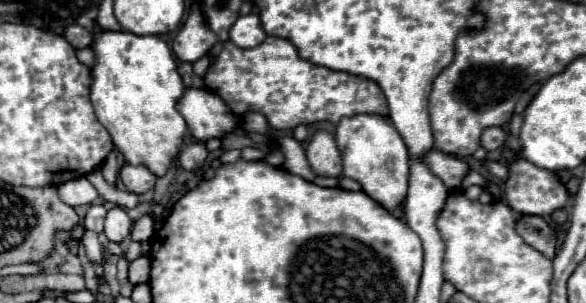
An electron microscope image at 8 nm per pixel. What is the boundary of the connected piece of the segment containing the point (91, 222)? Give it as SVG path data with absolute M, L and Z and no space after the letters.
M93 203L91 209L87 211L85 219L83 219L83 225L85 225L85 229L91 229L95 233L101 233L103 231L105 217L107 217L107 209L101 203Z

